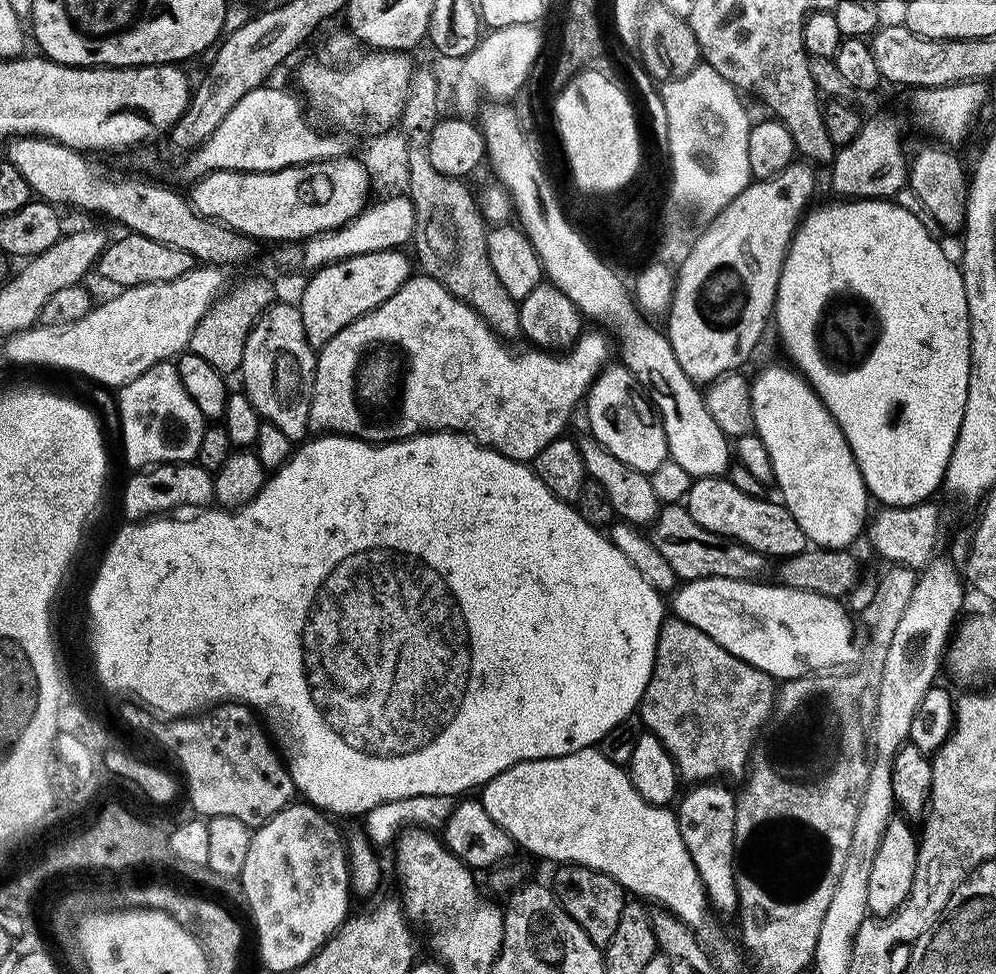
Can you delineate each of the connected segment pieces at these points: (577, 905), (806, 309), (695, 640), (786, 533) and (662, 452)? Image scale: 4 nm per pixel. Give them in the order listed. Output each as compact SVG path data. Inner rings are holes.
M561 863L560 868L552 876L550 887L557 902L582 926L586 938L594 942L596 947L604 949L614 938L614 930L618 926L618 918L622 918L622 910L626 903L626 890L610 874L602 874L590 866L581 864ZM625 896L625 897L624 897Z
M833 199L833 204L820 204L809 207L801 221L796 225L792 244L782 266L782 274L776 291L774 309L774 328L788 351L787 359L797 372L805 376L808 384L818 394L818 398L830 410L838 422L862 474L869 493L881 501L881 505L890 508L909 508L933 499L932 495L944 483L944 471L950 462L954 442L958 438L958 426L962 426L962 414L966 410L966 386L970 382L970 322L966 306L966 290L962 286L962 274L957 261L952 260L940 249L940 244L933 233L927 232L906 210L887 200L850 200Z
M668 618L658 634L656 664L640 699L638 717L643 727L666 746L676 767L676 775L683 783L685 780L685 785L695 786L717 778L728 778L724 776L743 777L750 767L754 741L767 725L778 699L772 687L772 677L718 646L718 642L701 628L679 618Z
M702 476L691 481L686 507L690 518L694 518L698 526L742 542L758 550L765 558L783 558L803 552L810 541L802 526L794 522L794 514L790 514L783 503L768 499L742 494L742 490L738 490L738 486L724 476Z
M623 366L612 367L605 367L588 389L586 408L588 404L590 435L610 450L614 458L622 458L626 466L639 472L654 473L669 459L664 427L651 399L636 383L632 371Z

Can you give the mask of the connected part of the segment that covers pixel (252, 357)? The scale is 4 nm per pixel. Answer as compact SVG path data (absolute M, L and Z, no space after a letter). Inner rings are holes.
M295 303L269 305L246 338L238 371L240 376L244 375L242 391L254 402L254 410L258 410L261 421L278 426L293 442L303 441L310 432L308 419L317 355L317 349L312 348L306 338L302 314Z

